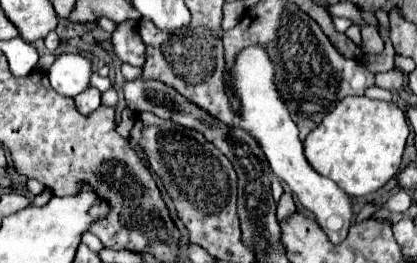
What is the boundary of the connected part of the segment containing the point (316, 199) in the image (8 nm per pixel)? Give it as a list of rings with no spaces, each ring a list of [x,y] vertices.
[[[254,44],[240,50],[240,54],[236,54],[234,58],[232,68],[224,72],[224,80],[226,80],[228,98],[232,100],[236,98],[240,104],[236,112],[238,128],[246,130],[248,134],[252,134],[252,138],[256,138],[272,172],[290,186],[290,190],[298,196],[304,208],[316,214],[316,220],[322,226],[322,230],[328,234],[328,238],[334,244],[340,244],[348,236],[348,228],[352,220],[350,196],[342,192],[336,186],[336,182],[320,176],[308,164],[302,152],[302,142],[298,138],[298,126],[292,122],[292,116],[288,114],[288,106],[284,106],[284,98],[276,90],[274,62],[268,58],[268,52],[264,50],[264,46]]]

